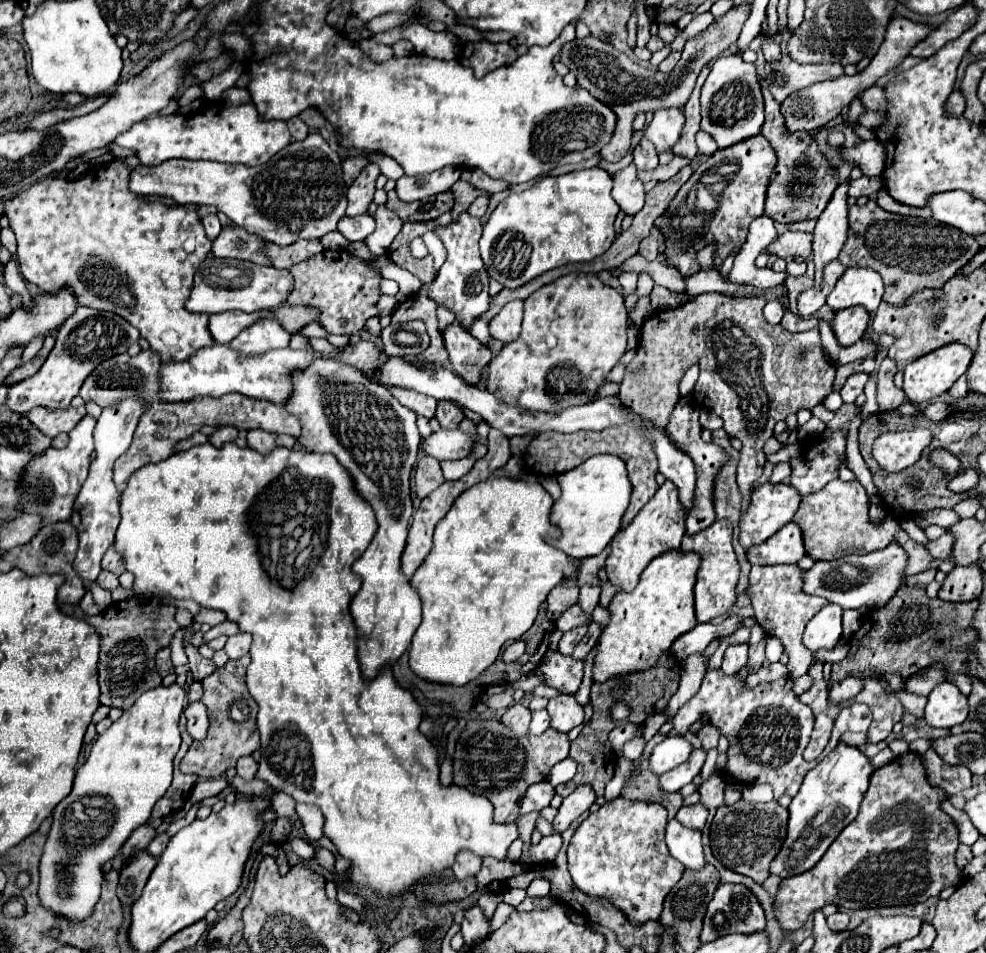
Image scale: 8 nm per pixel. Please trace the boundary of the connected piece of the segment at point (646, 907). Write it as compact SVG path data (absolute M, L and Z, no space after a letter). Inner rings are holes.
M626 798L606 802L604 806L600 806L596 814L590 814L576 828L572 842L568 846L568 870L572 874L576 888L592 898L610 900L636 926L642 926L648 920L658 920L666 894L670 892L670 888L674 888L674 884L682 878L684 872L684 866L676 862L668 852L668 846L664 842L664 830L666 812L664 808L660 808L660 804L632 802Z

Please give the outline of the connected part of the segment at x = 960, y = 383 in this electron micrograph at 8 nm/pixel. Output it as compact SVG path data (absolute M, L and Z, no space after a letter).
M962 375L950 388L950 390L947 391L949 395L951 395L954 398L960 398L967 394L969 391L967 386L967 378L966 375Z

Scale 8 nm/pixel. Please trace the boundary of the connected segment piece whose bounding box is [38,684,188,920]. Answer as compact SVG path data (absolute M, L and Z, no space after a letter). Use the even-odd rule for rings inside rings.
M180 684L152 688L144 692L132 708L128 708L104 734L94 740L88 760L76 772L70 796L66 796L64 802L60 802L52 812L54 822L40 862L38 896L44 908L68 920L84 920L92 914L96 900L100 898L100 886L104 878L100 866L112 860L122 848L124 840L150 818L154 804L160 796L164 796L168 784L172 782L172 760L180 748L178 718L186 704L188 694Z

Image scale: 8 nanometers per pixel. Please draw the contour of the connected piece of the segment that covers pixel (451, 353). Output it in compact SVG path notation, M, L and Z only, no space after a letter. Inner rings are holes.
M454 324L444 332L444 346L452 370L468 384L478 384L482 380L484 366L490 362L490 348L482 346L472 334L460 332Z

